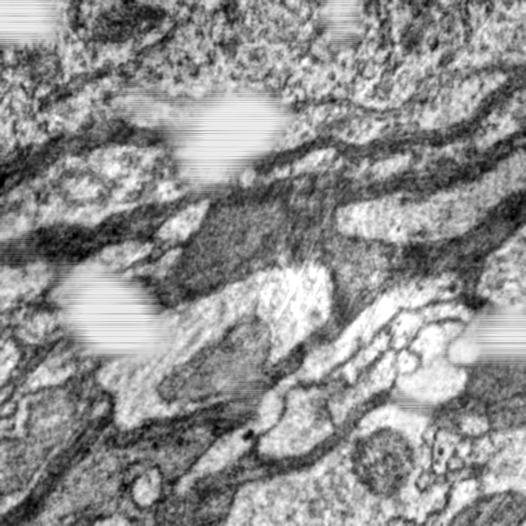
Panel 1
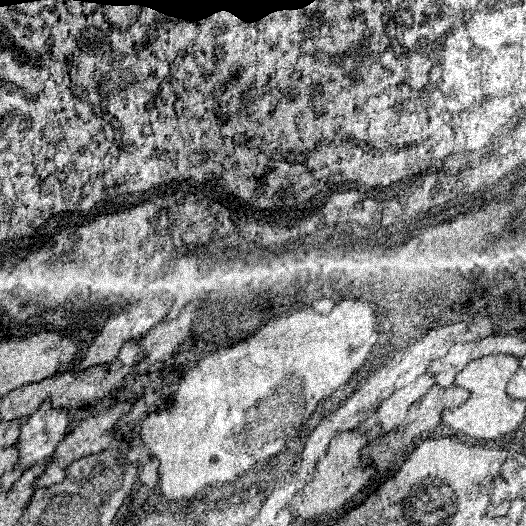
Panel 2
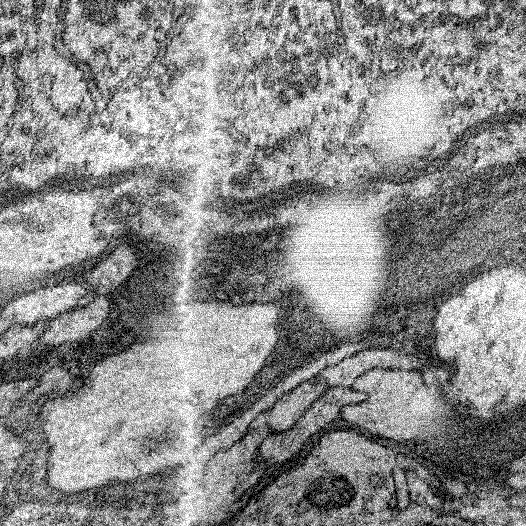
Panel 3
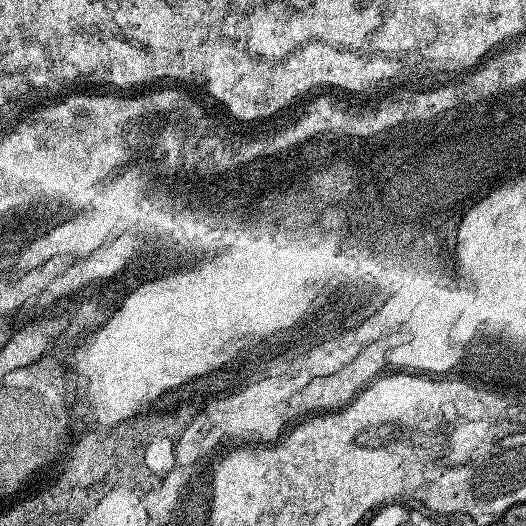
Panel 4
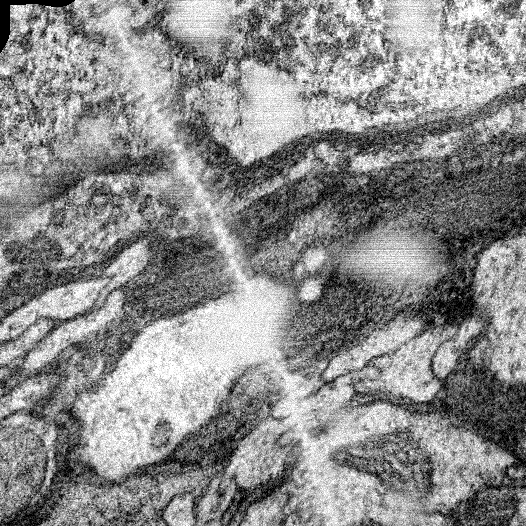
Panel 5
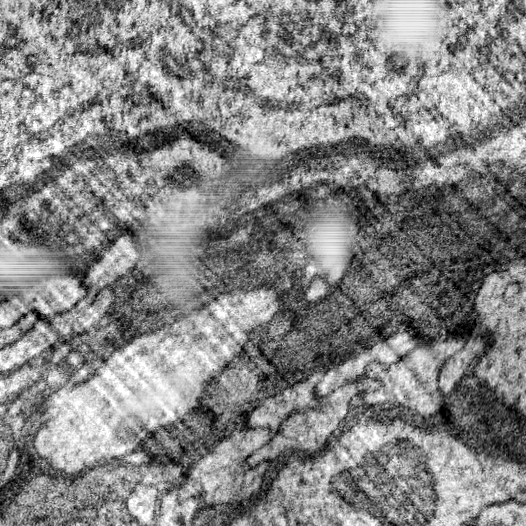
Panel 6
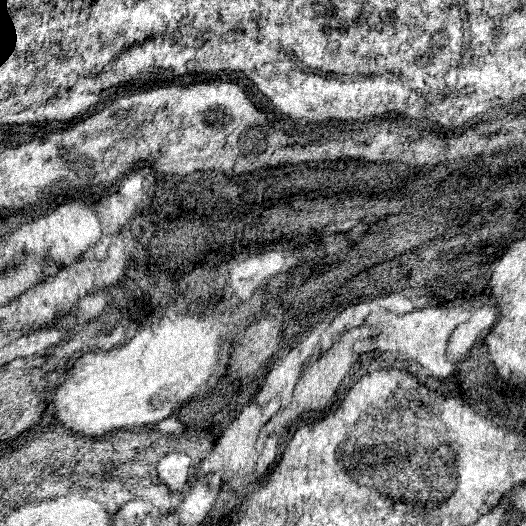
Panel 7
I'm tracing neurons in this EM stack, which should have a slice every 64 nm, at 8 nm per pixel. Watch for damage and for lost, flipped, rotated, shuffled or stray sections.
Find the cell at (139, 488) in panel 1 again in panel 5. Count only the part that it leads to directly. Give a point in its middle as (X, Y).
(179, 515)

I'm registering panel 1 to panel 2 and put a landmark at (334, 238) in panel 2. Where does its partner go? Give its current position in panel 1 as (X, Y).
(309, 187)

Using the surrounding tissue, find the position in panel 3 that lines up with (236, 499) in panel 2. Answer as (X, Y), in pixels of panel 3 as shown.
(132, 498)

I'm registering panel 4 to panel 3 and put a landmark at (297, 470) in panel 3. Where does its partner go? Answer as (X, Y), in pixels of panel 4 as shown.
(344, 412)

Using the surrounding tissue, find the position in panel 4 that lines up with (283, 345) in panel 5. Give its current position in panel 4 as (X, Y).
(311, 317)

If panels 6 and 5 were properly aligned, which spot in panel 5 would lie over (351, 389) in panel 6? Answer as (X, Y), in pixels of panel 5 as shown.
(346, 381)

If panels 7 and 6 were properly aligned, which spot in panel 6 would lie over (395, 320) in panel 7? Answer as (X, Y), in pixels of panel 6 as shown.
(381, 374)

